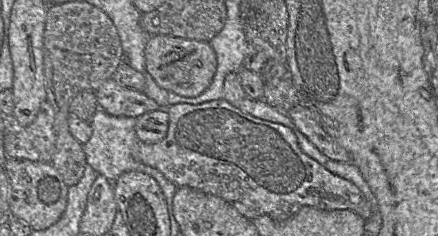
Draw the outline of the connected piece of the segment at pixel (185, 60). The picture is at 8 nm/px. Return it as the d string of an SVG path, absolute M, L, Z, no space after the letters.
M154 35L145 47L147 72L156 84L183 97L197 97L211 85L217 70L216 53L209 42Z

